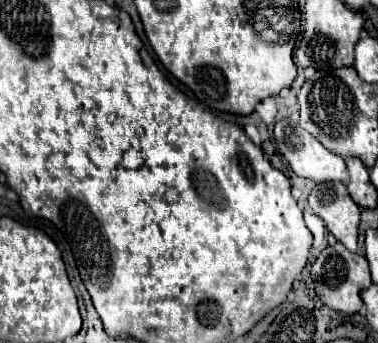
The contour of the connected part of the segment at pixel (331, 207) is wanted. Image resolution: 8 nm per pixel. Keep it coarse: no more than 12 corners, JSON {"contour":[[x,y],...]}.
{"contour":[[340,182],[316,184],[314,214],[356,252],[360,208]]}

